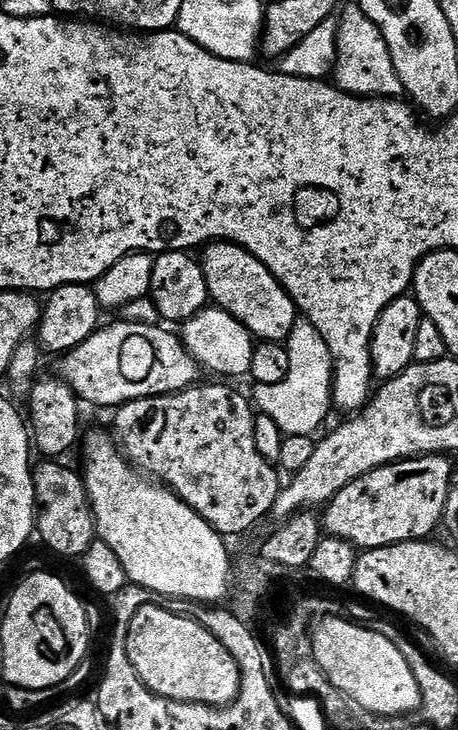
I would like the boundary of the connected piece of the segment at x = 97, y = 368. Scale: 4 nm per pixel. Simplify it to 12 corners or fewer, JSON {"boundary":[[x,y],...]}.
{"boundary":[[123,318],[73,352],[59,379],[112,410],[182,392],[200,365],[177,333]]}

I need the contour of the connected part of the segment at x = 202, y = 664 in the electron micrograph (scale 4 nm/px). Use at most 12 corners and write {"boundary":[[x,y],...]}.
{"boundary":[[147,604],[127,657],[167,700],[227,707],[241,671],[193,617]]}

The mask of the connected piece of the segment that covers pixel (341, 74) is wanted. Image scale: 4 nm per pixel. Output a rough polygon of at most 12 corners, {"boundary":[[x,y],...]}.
{"boundary":[[352,2],[336,26],[335,87],[395,97],[386,42]]}

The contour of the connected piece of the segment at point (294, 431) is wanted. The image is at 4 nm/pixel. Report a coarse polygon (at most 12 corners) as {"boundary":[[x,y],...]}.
{"boundary":[[297,319],[290,374],[256,384],[254,404],[285,436],[311,436],[333,411],[326,338]]}

